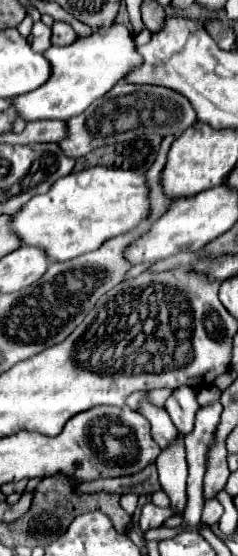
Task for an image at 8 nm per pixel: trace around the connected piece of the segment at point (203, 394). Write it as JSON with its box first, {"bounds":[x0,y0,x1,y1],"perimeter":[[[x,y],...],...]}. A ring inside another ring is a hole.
{"bounds":[198,386,220,406],"perimeter":[[[208,386],[208,388],[202,388],[198,392],[198,404],[200,406],[208,406],[212,402],[216,402],[220,398],[220,390],[216,386]]]}

